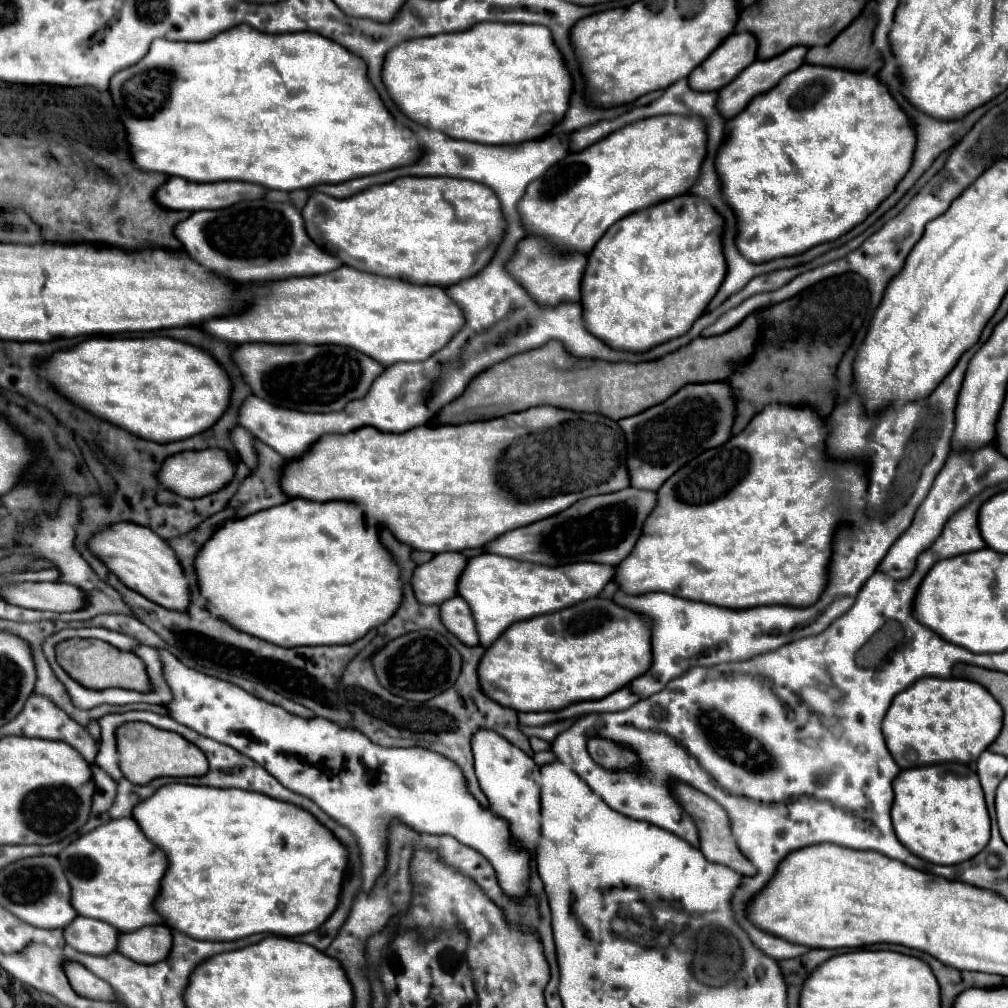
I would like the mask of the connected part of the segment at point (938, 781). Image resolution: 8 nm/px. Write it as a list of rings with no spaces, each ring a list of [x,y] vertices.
[[[934,764],[902,770],[894,780],[892,824],[900,842],[934,864],[974,858],[990,840],[990,818],[976,772],[966,764]]]

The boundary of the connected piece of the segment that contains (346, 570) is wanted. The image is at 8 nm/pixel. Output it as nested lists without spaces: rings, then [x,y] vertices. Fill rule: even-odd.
[[[302,498],[288,500],[280,504],[280,508],[268,508],[268,512],[256,512],[254,516],[246,516],[241,519],[231,519],[226,526],[218,528],[212,538],[198,550],[194,558],[194,570],[198,576],[198,588],[202,598],[206,600],[206,610],[210,610],[218,620],[232,624],[234,630],[240,630],[248,636],[266,640],[270,644],[282,646],[282,648],[296,648],[296,646],[322,646],[322,644],[350,644],[352,640],[362,638],[370,628],[386,622],[402,600],[402,584],[398,566],[390,558],[390,554],[382,548],[378,540],[378,530],[374,526],[366,528],[366,520],[362,516],[362,510],[356,504],[350,502],[306,502]]]

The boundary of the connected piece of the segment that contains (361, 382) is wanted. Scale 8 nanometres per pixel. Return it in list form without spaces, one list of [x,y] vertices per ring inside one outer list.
[[[242,344],[232,352],[232,360],[254,396],[268,400],[274,406],[300,412],[338,412],[350,400],[364,396],[372,386],[372,380],[384,370],[376,360],[368,360],[368,356],[352,352],[352,348],[334,344]]]

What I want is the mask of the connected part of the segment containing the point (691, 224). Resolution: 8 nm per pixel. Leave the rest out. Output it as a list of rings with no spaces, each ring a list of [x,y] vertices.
[[[692,194],[676,196],[676,200],[666,200],[664,204],[656,204],[656,208],[634,212],[632,216],[612,224],[612,228],[608,228],[596,248],[588,254],[582,278],[580,302],[588,332],[606,346],[610,344],[610,348],[624,352],[646,352],[686,334],[704,314],[704,308],[724,280],[726,260],[720,244],[722,226],[724,222],[714,208]]]

